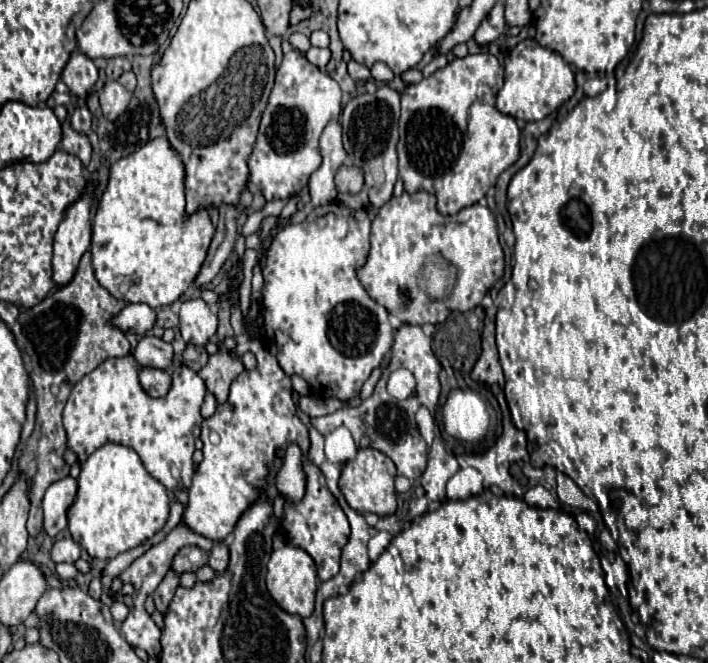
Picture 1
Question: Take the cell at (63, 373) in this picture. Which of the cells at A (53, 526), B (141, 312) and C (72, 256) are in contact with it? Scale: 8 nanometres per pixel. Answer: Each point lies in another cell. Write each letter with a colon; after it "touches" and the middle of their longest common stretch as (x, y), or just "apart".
A: touches (43, 497)
B: touches (113, 325)
C: touches (74, 272)

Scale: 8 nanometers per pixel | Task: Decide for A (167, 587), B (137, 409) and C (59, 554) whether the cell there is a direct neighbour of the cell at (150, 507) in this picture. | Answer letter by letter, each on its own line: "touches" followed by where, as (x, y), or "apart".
A: apart
B: touches (138, 457)
C: touches (75, 542)

